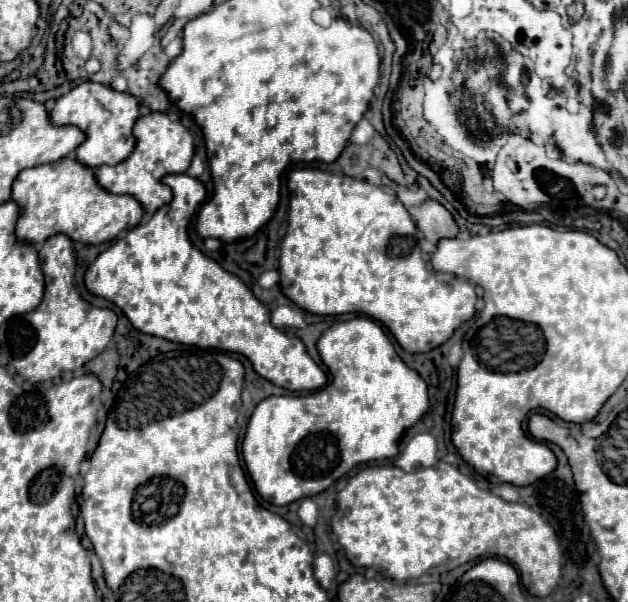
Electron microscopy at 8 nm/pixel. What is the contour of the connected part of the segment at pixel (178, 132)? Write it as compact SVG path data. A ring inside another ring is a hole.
M148 113L140 117L134 125L134 139L136 145L132 155L114 167L98 167L96 181L110 193L132 195L146 213L154 213L172 201L172 191L162 185L162 177L170 173L184 173L190 167L194 155L194 139L180 121L172 121L164 113Z

